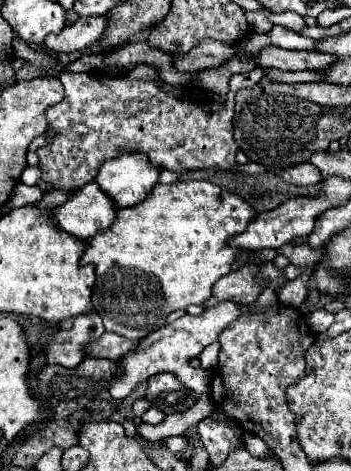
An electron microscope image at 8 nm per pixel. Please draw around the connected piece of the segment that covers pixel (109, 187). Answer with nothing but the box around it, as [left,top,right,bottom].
[95,152,161,208]

